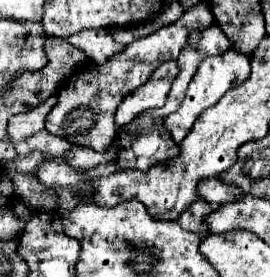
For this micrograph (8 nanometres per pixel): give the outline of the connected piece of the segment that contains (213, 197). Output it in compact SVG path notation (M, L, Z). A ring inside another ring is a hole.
M209 178L209 180L201 180L197 184L197 194L209 202L211 206L219 206L219 204L227 204L231 202L231 186L217 180L217 178Z

